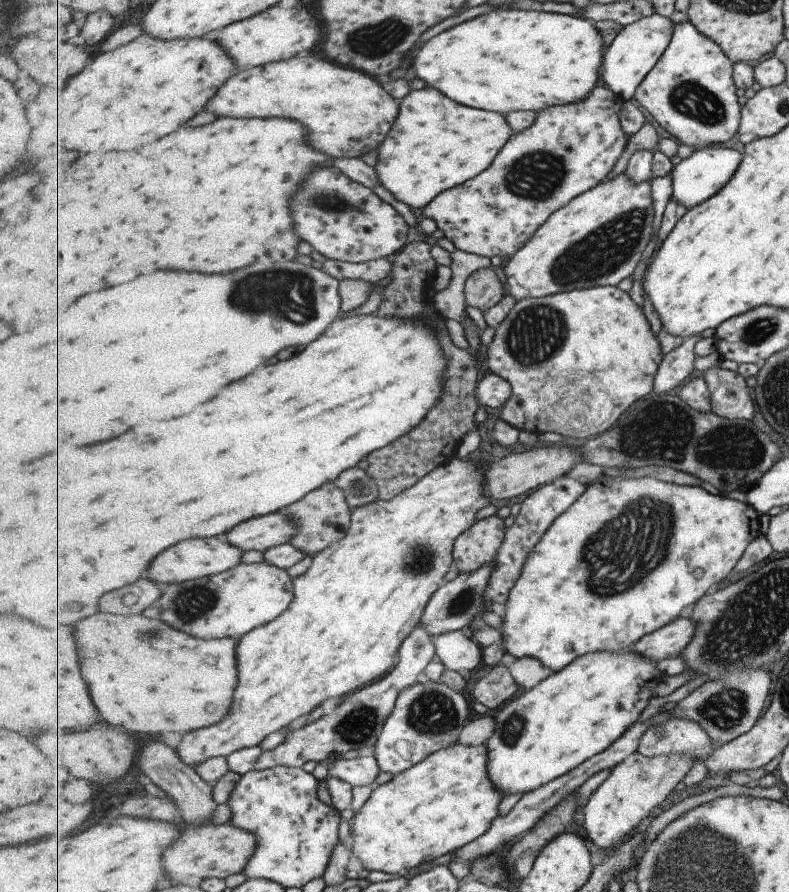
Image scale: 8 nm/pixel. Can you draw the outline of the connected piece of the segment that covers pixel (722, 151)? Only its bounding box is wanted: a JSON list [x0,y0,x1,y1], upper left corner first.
[672,146,743,208]

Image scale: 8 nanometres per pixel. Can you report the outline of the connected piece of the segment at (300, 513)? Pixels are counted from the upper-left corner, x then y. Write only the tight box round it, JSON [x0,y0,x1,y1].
[280,482,353,557]

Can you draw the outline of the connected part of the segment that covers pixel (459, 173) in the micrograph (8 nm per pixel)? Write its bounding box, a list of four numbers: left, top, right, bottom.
[374,87,515,211]

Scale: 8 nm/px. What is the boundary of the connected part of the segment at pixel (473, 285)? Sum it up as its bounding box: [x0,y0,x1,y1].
[465,268,504,312]

